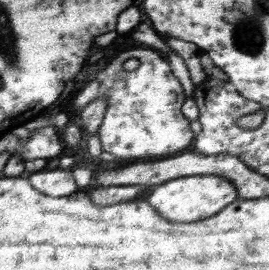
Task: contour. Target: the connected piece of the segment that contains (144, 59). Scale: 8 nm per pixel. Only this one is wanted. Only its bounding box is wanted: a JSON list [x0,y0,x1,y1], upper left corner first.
[72,47,195,161]

